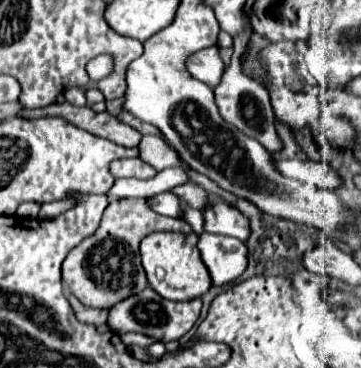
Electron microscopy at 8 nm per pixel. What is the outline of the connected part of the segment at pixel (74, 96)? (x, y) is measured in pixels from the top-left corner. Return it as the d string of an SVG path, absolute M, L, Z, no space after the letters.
M69 88L63 96L65 96L67 102L71 102L71 104L75 104L75 106L84 106L87 102L85 92L87 92L85 88Z

